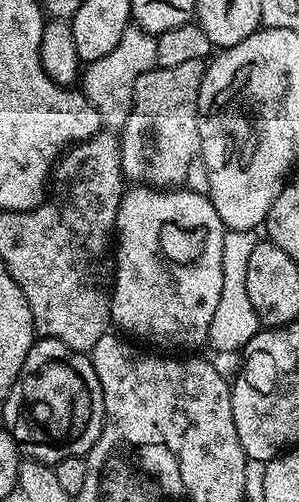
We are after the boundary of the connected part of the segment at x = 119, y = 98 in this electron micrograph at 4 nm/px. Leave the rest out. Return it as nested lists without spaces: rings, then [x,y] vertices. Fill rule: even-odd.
[[[130,26],[118,38],[118,46],[110,50],[102,58],[91,61],[82,72],[82,91],[84,97],[92,103],[92,108],[98,110],[101,125],[108,130],[123,129],[128,121],[134,98],[134,86],[142,74],[156,67],[156,36],[144,32],[138,27]]]

